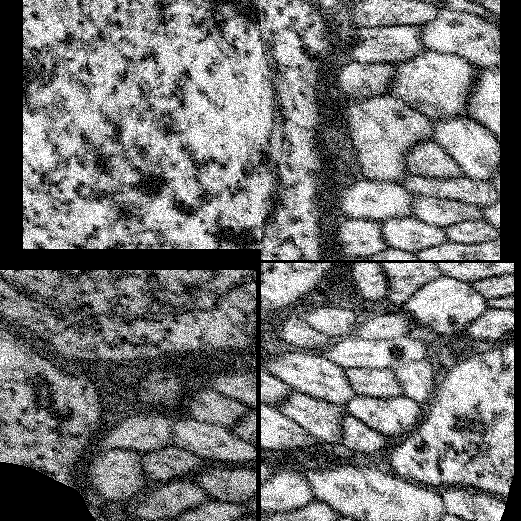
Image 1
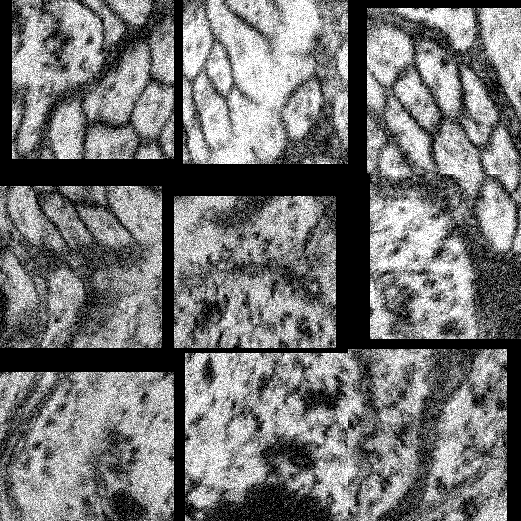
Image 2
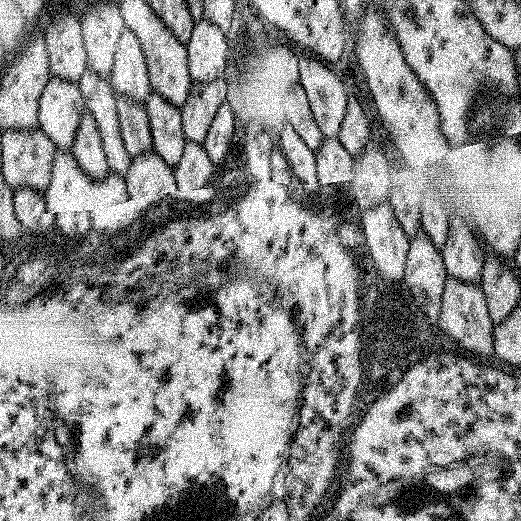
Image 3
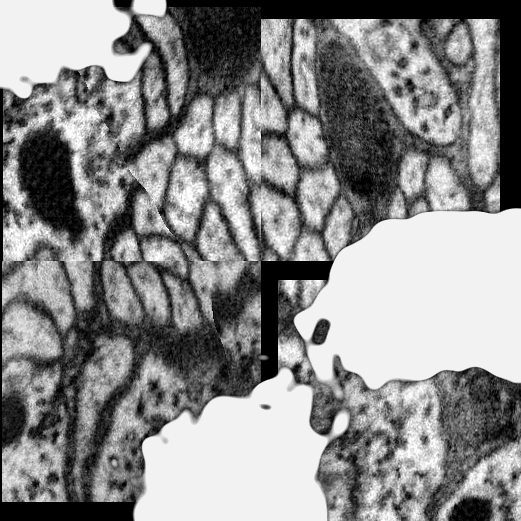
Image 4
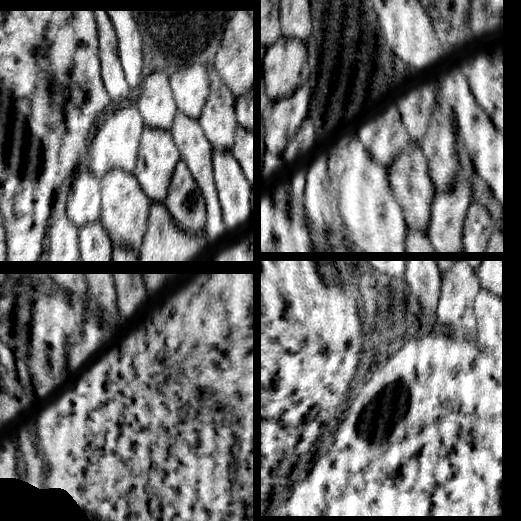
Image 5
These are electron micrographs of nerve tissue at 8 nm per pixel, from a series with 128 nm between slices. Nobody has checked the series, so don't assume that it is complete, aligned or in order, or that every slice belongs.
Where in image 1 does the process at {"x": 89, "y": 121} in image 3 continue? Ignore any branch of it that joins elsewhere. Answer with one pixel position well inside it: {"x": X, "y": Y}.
{"x": 428, "y": 160}

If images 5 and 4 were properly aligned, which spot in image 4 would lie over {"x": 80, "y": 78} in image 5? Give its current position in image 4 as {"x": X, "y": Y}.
{"x": 122, "y": 125}

